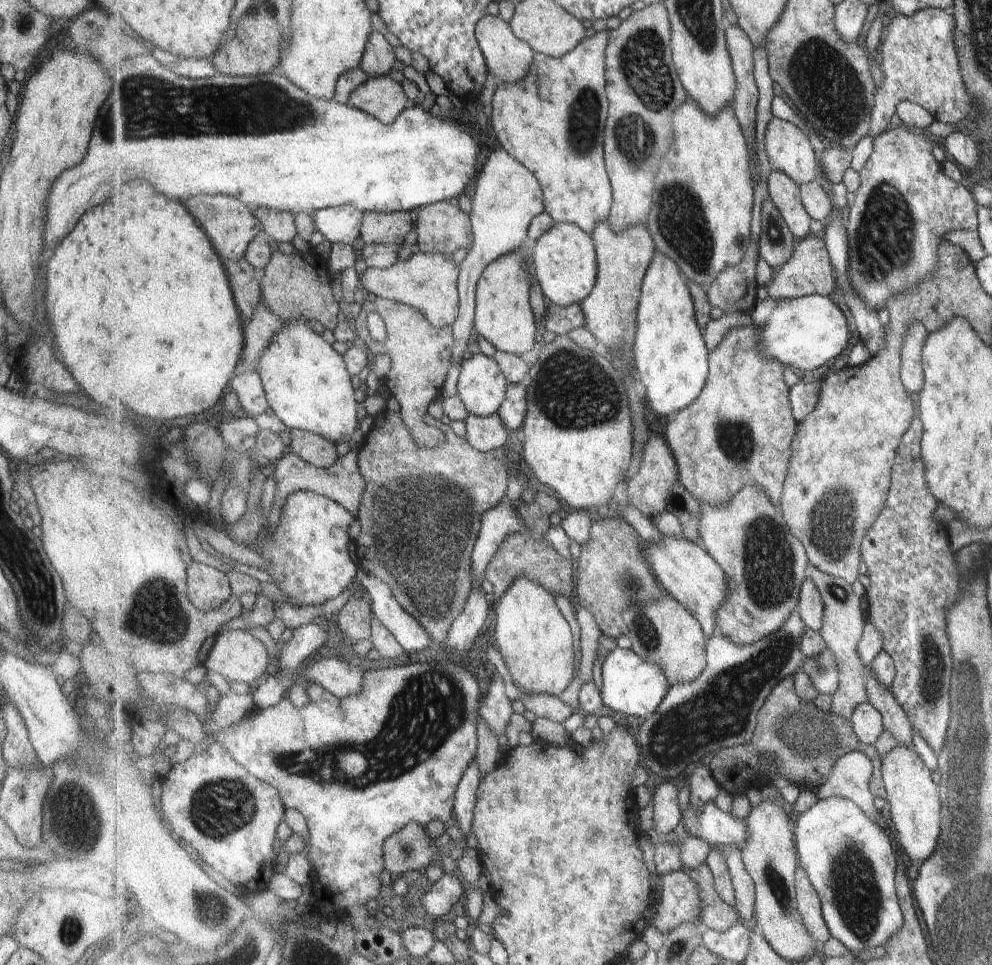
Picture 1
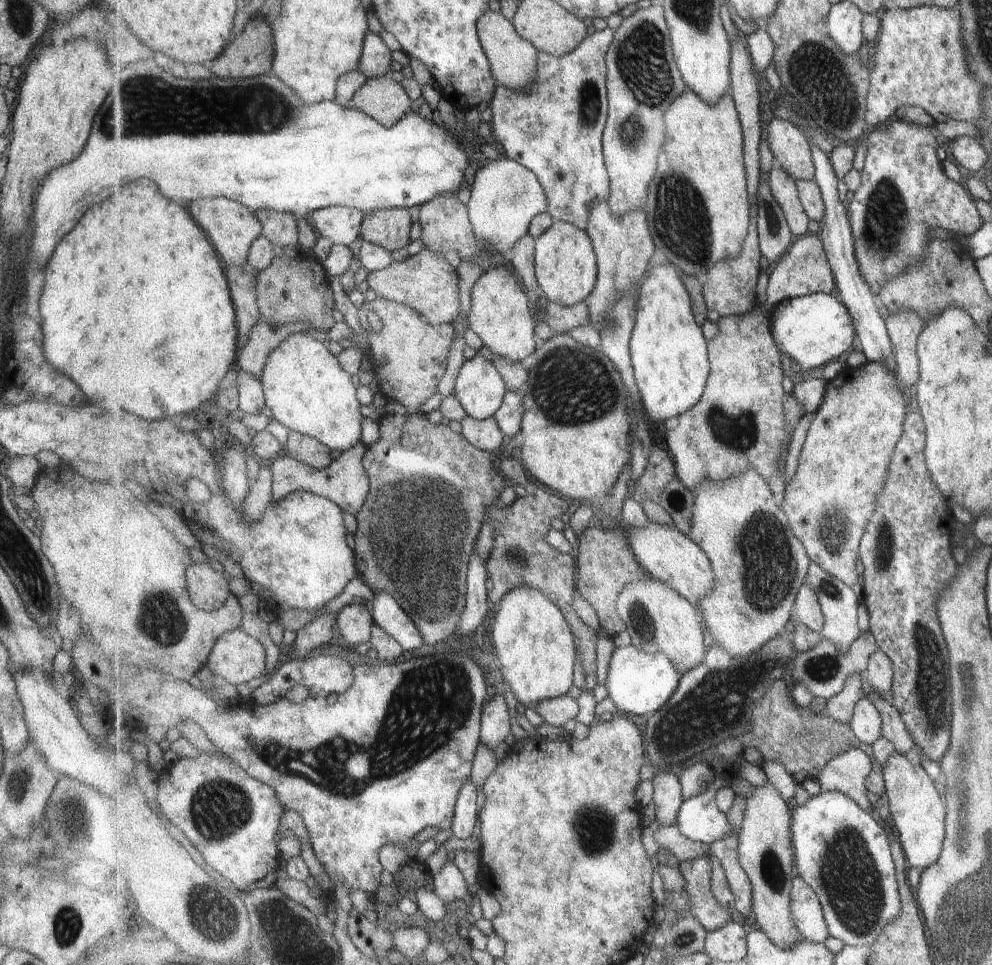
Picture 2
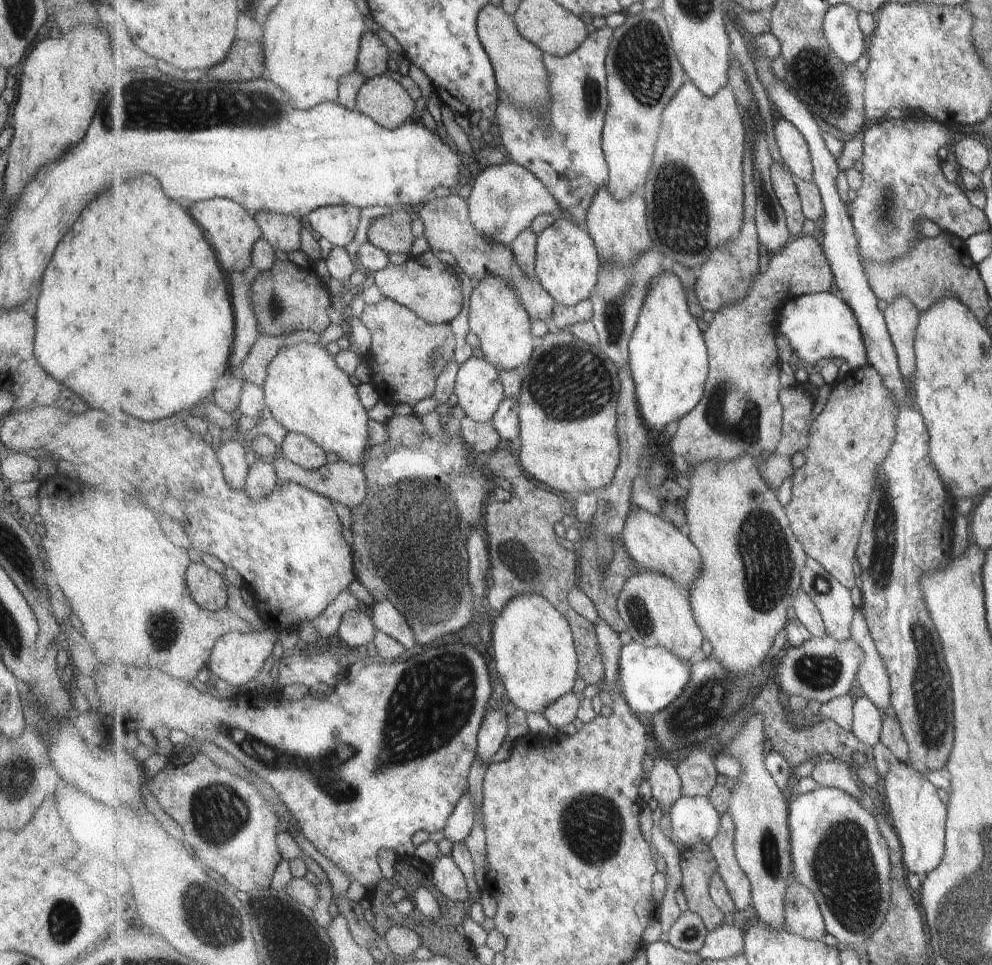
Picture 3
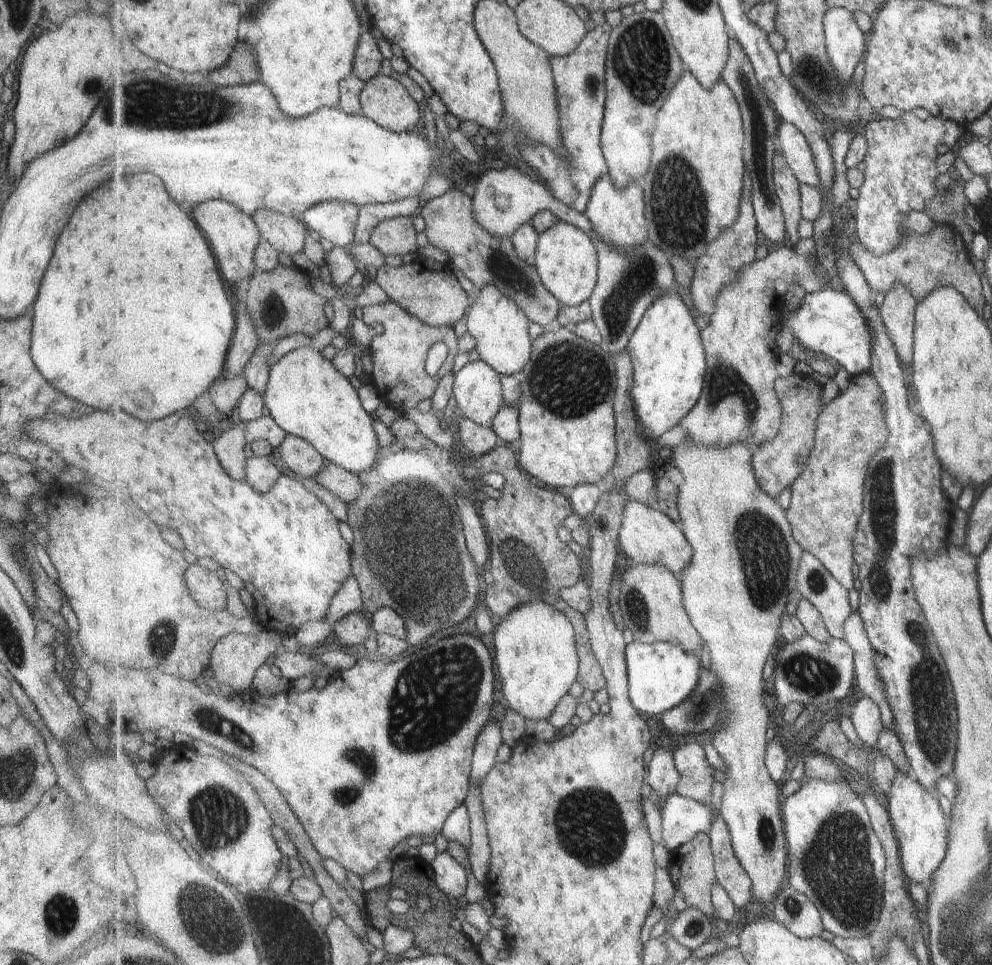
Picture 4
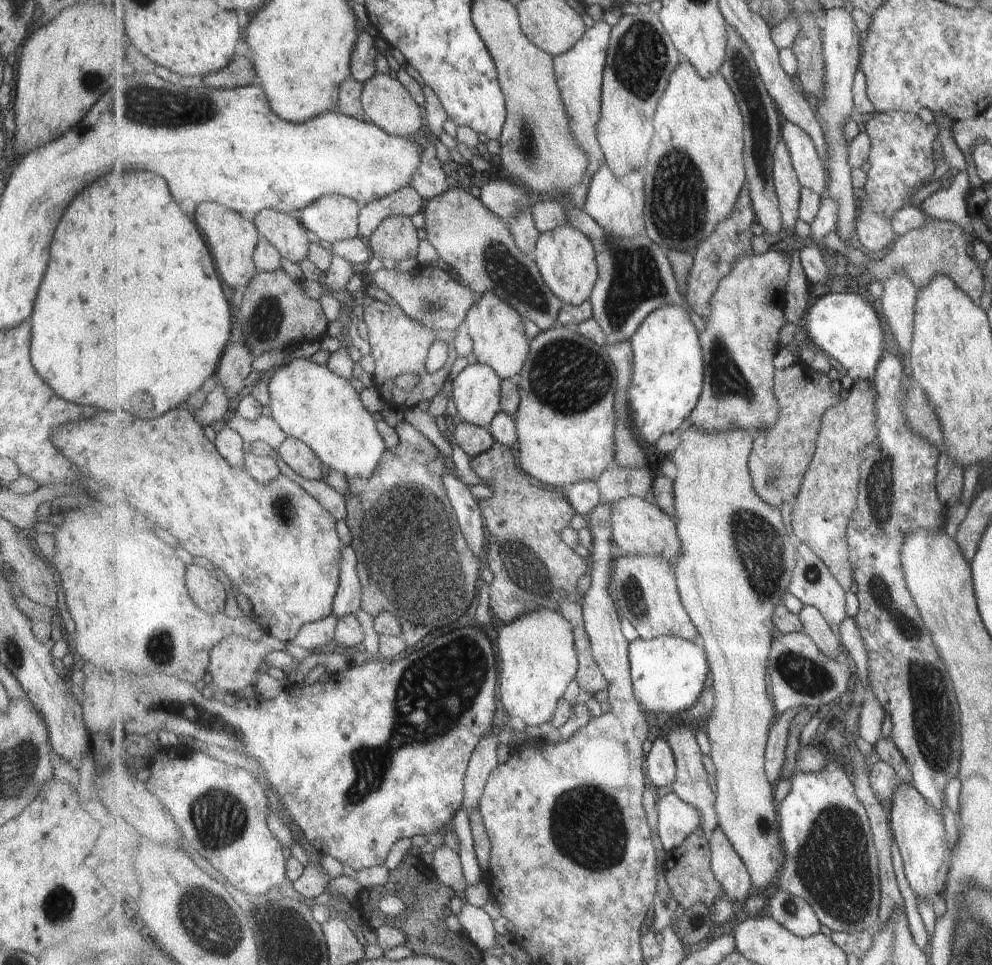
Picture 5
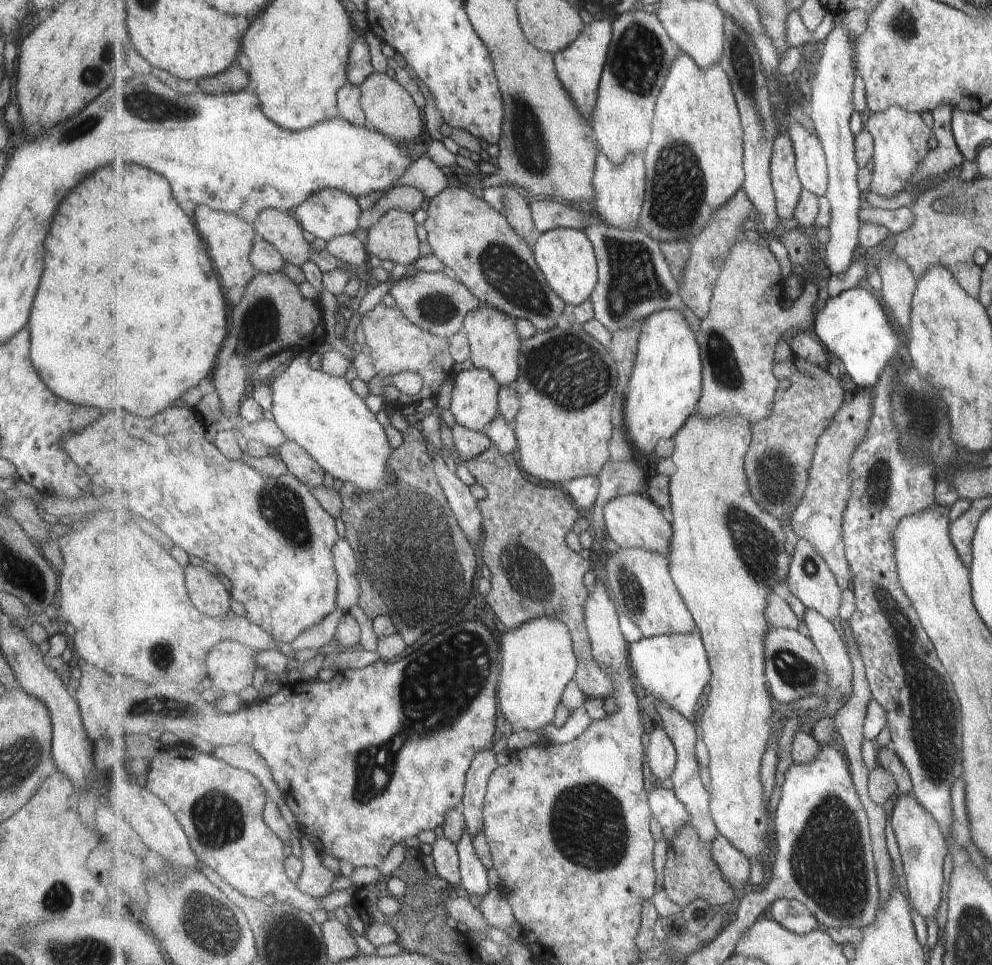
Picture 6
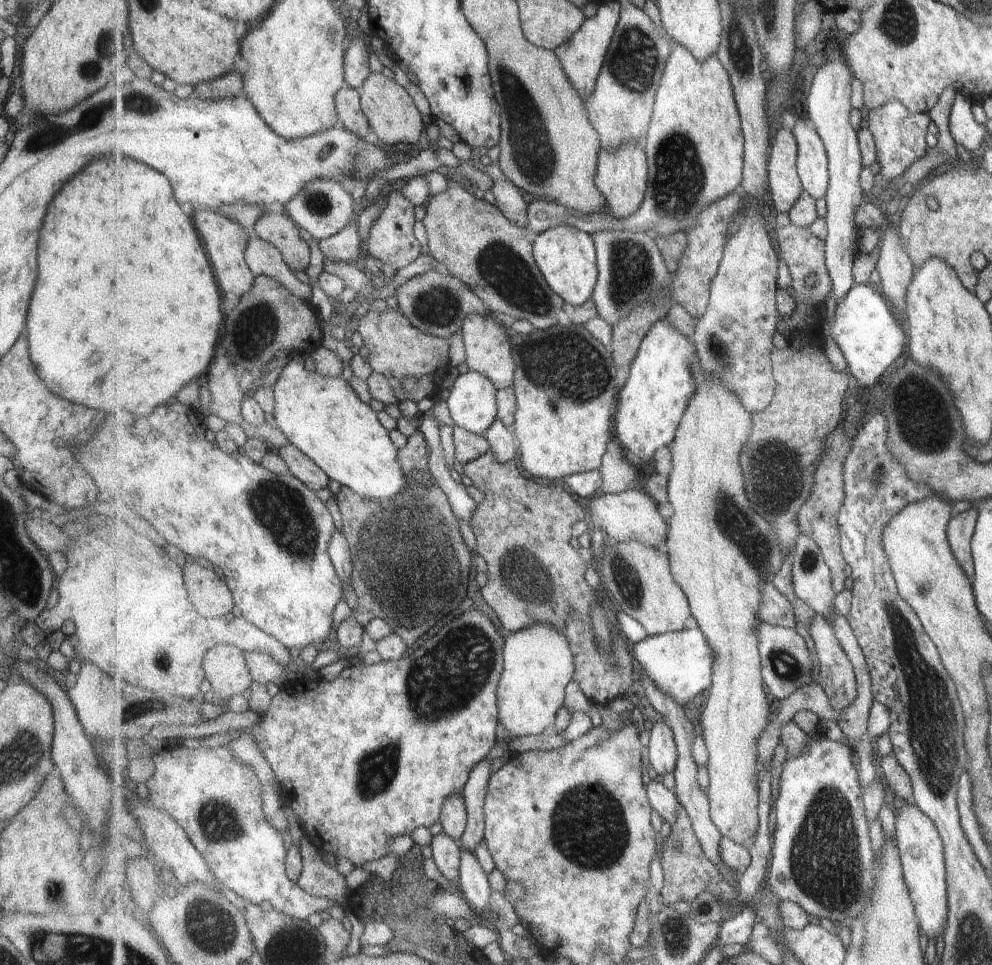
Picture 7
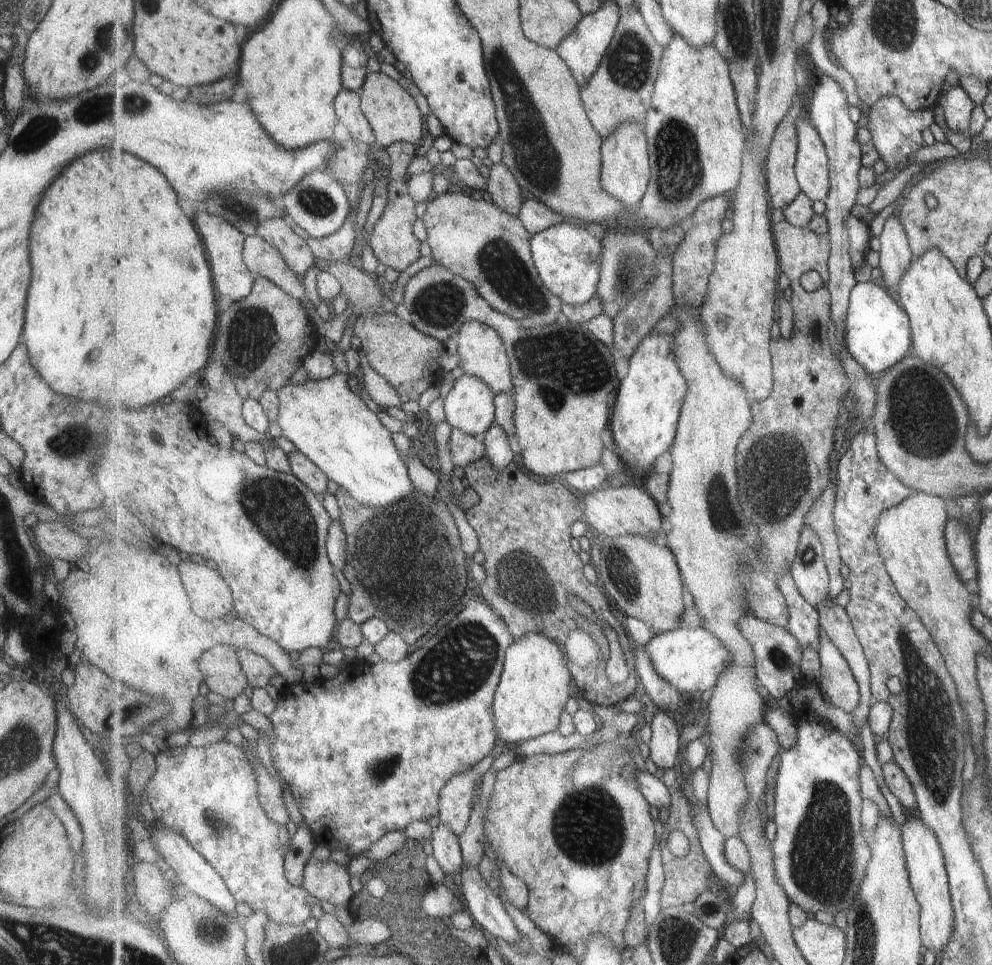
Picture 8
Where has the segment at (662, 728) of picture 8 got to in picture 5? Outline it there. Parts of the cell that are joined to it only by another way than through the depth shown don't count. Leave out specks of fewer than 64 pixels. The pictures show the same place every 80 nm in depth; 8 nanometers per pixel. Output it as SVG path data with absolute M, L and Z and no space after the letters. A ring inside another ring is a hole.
M657 737L649 749L649 755L646 756L646 771L650 785L656 789L673 785L677 777L677 766L675 754L668 740Z

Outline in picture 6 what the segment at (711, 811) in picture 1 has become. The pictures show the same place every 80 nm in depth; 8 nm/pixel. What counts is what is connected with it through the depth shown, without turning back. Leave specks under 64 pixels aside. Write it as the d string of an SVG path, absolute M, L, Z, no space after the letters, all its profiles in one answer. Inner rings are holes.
M656 783L649 796L652 815L657 816L657 820L663 826L665 838L671 843L671 840L681 832L683 824L691 821L691 817L673 790L664 789Z

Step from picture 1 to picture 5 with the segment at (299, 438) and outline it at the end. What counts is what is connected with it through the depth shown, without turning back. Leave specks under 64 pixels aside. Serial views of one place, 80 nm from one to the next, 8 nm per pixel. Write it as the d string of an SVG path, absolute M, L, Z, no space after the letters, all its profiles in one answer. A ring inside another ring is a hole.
M289 437L276 453L295 474L305 480L321 480L325 476L326 468L317 454L307 444L299 442L294 437Z

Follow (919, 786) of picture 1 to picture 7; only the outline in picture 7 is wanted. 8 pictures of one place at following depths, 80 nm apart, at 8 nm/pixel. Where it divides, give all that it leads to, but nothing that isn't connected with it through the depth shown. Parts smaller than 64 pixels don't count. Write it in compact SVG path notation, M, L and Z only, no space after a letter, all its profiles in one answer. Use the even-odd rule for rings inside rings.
M897 802L895 810L896 840L902 856L903 876L910 892L919 928L934 941L945 930L945 908L948 908L945 875L943 872L943 847L935 825L914 803Z

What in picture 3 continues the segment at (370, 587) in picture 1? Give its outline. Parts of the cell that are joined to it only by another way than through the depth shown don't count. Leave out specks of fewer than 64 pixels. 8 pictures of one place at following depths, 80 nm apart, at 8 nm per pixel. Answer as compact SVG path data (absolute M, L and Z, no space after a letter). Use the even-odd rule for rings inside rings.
M389 600L375 602L370 608L370 615L376 630L385 632L388 636L399 640L409 650L417 646L413 628L405 616Z

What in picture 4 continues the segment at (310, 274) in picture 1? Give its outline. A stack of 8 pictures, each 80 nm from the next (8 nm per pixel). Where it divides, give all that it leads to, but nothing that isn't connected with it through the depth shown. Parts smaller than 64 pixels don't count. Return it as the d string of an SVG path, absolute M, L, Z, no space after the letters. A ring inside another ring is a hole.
M279 264L273 271L257 270L250 282L244 303L261 346L274 346L278 340L299 332L313 338L329 327L324 310L327 299L317 296L311 284L312 279L296 267L287 268Z

